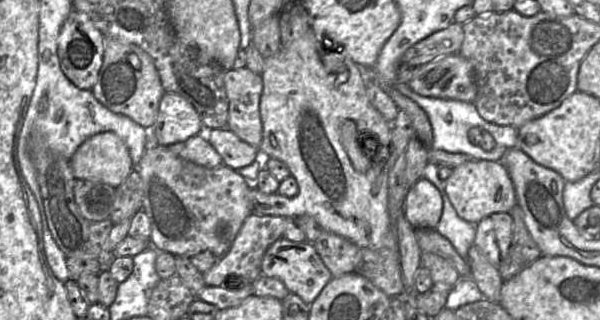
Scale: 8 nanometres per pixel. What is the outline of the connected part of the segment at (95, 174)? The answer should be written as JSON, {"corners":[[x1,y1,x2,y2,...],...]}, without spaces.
{"corners":[[108,131,84,141,70,163,75,179,100,181,114,188,121,185,134,169,125,143]]}

